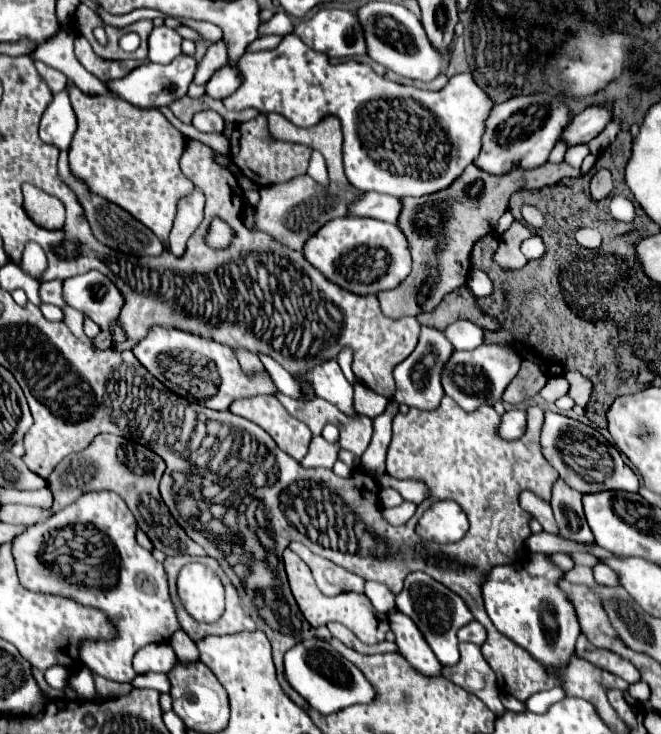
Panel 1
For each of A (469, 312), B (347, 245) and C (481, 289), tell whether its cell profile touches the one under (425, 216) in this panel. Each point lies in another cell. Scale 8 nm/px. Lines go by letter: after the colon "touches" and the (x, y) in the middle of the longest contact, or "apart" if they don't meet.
A: touches (442, 299)
B: touches (410, 260)
C: touches (467, 276)

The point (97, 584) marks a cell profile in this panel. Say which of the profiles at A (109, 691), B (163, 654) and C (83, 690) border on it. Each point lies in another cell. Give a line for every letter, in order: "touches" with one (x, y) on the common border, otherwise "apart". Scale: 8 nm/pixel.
A: touches (109, 679)
B: touches (140, 649)
C: touches (87, 667)

